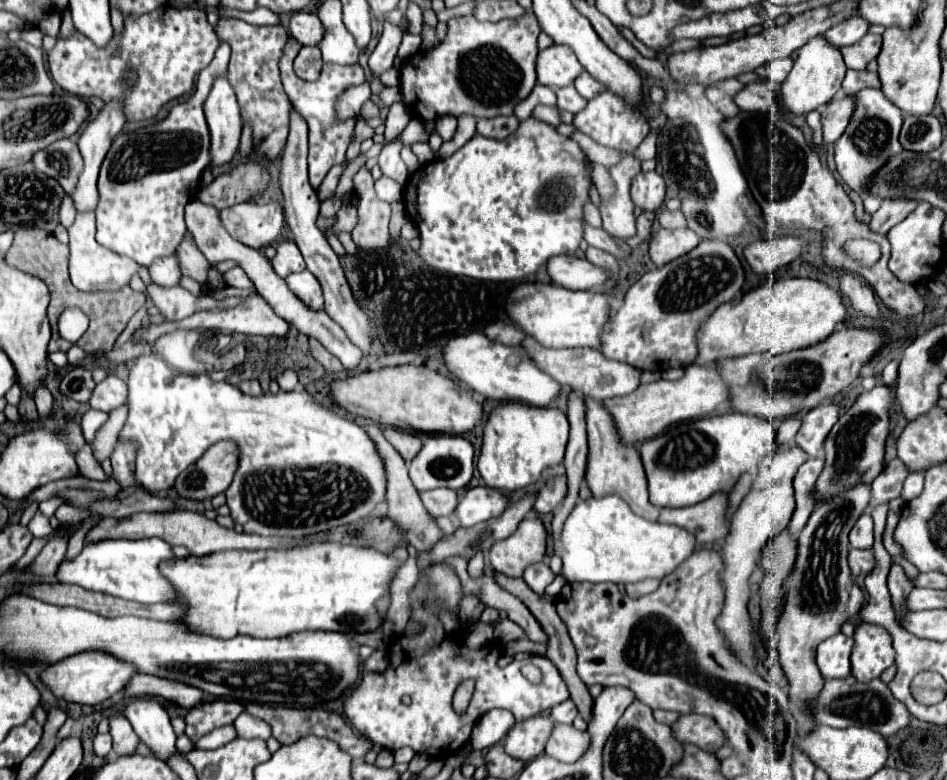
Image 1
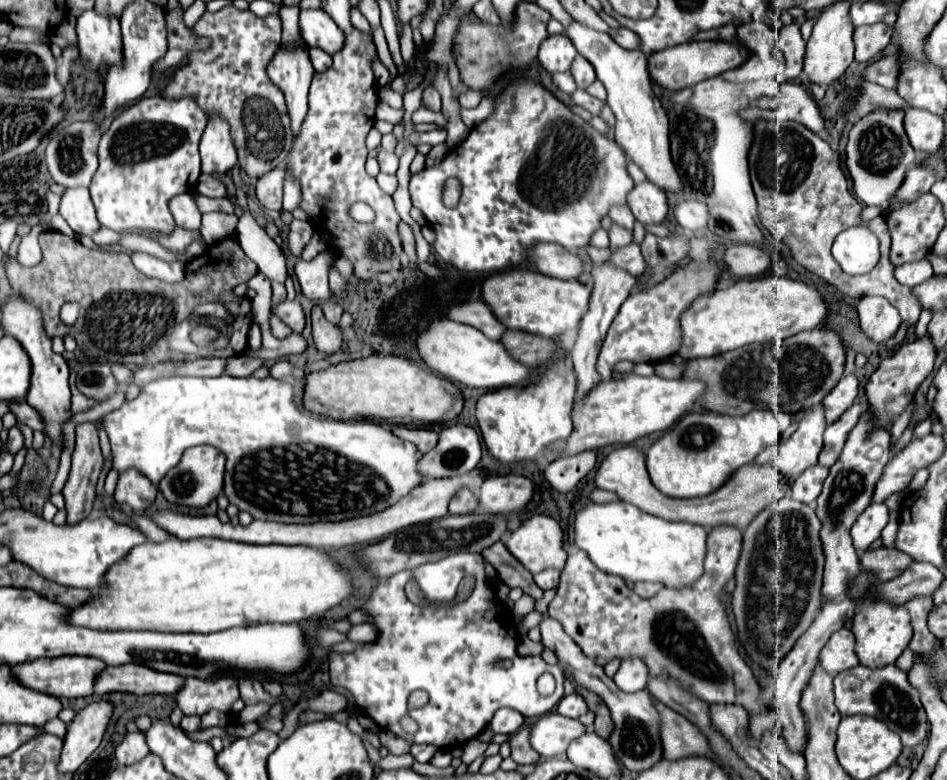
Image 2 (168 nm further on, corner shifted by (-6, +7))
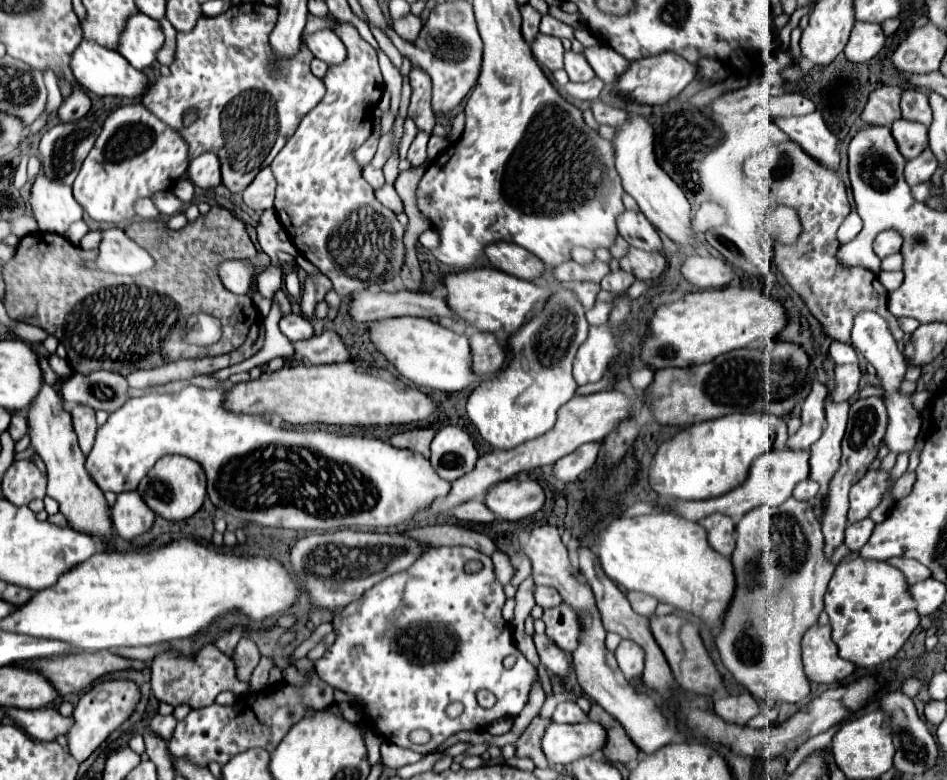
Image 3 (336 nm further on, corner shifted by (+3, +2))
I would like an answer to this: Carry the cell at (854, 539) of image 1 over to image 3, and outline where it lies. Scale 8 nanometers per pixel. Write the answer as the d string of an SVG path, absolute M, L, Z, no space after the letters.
M866 517L864 521L856 521L856 523L848 525L846 537L844 537L844 545L850 551L860 551L862 545L866 545L868 539L872 537L872 529L874 527L876 527L876 523L870 517Z

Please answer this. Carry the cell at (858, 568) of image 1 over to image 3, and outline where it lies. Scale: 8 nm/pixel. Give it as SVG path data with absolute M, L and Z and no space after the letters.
M894 557L894 559L888 559L888 565L900 569L902 575L904 575L904 579L910 581L910 585L912 585L912 583L918 583L918 581L922 581L922 579L926 579L926 577L930 577L930 569L924 567L922 563L918 563L916 559Z

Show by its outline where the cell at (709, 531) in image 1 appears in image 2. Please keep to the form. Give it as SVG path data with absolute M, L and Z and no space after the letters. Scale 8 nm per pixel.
M625 446L625 448L617 448L613 450L599 466L597 470L597 478L595 478L597 486L603 490L611 490L615 492L621 500L635 504L637 508L665 518L665 520L683 520L683 522L693 522L693 524L701 524L703 528L711 530L717 524L733 524L741 530L747 528L747 524L761 512L765 510L769 504L779 502L783 496L787 496L791 492L791 484L787 476L783 476L775 464L767 462L763 466L757 464L747 464L743 468L739 468L729 482L725 482L719 490L703 496L703 498L671 498L661 494L657 488L653 488L653 482L647 474L645 468L645 456L633 448L633 446Z

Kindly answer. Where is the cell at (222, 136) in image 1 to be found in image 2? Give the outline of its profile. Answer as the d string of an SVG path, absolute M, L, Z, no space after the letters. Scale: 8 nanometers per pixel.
M217 114L211 116L211 122L203 132L199 152L201 172L205 174L225 174L237 164L237 150L231 142L229 128Z

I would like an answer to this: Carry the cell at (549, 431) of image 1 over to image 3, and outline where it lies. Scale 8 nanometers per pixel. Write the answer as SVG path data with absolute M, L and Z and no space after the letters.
M558 289L544 311L532 319L520 333L510 337L514 359L508 369L494 379L482 381L468 397L468 417L492 449L514 449L524 441L532 441L550 431L556 423L558 409L576 395L572 377L572 359L588 337L588 321L584 307L566 289Z

